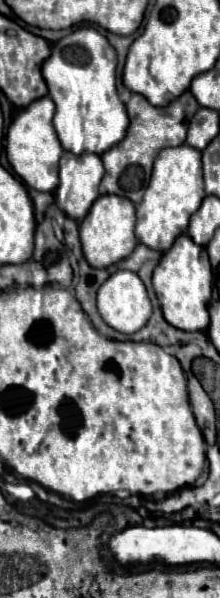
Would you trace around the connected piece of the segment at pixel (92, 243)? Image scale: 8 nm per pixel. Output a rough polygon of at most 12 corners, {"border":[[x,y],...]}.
{"border":[[100,196],[80,222],[90,266],[106,268],[138,244],[134,204]]}

